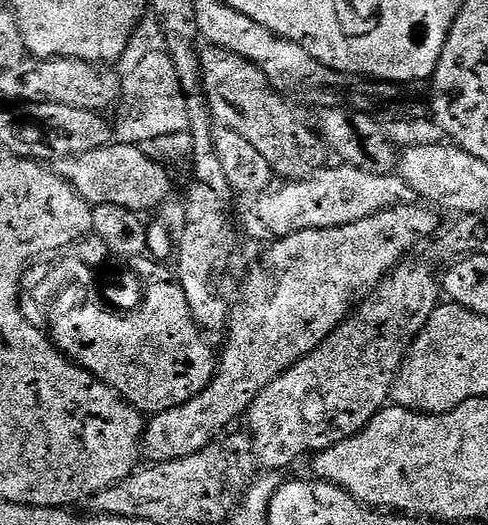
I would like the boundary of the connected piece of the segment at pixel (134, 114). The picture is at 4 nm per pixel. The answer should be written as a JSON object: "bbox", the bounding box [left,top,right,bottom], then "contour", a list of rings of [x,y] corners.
{"bbox":[114,50,189,146],"contour":[[[165,50],[148,52],[121,80],[120,118],[114,121],[117,142],[137,146],[150,139],[187,131],[189,105],[173,59]]]}

